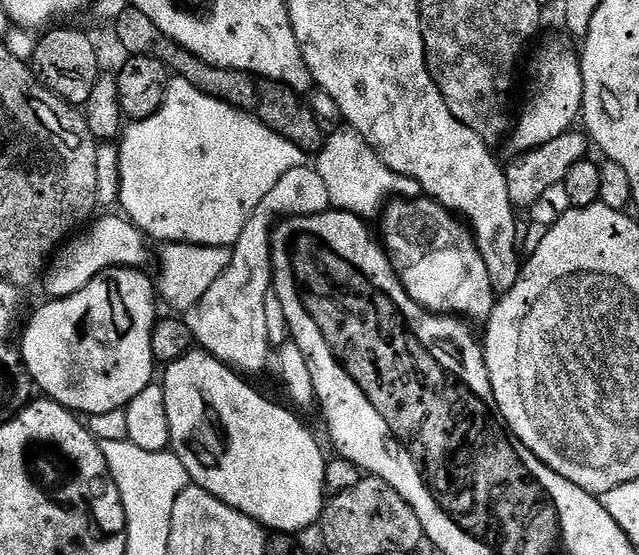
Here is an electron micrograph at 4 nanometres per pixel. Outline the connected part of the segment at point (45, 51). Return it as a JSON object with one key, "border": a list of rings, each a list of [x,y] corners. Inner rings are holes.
{"border":[[[54,28],[43,34],[48,36],[38,37],[35,52],[29,61],[31,69],[53,95],[69,105],[86,106],[89,94],[93,94],[93,86],[97,86],[101,75],[99,52],[85,33],[78,32],[75,28]]]}

